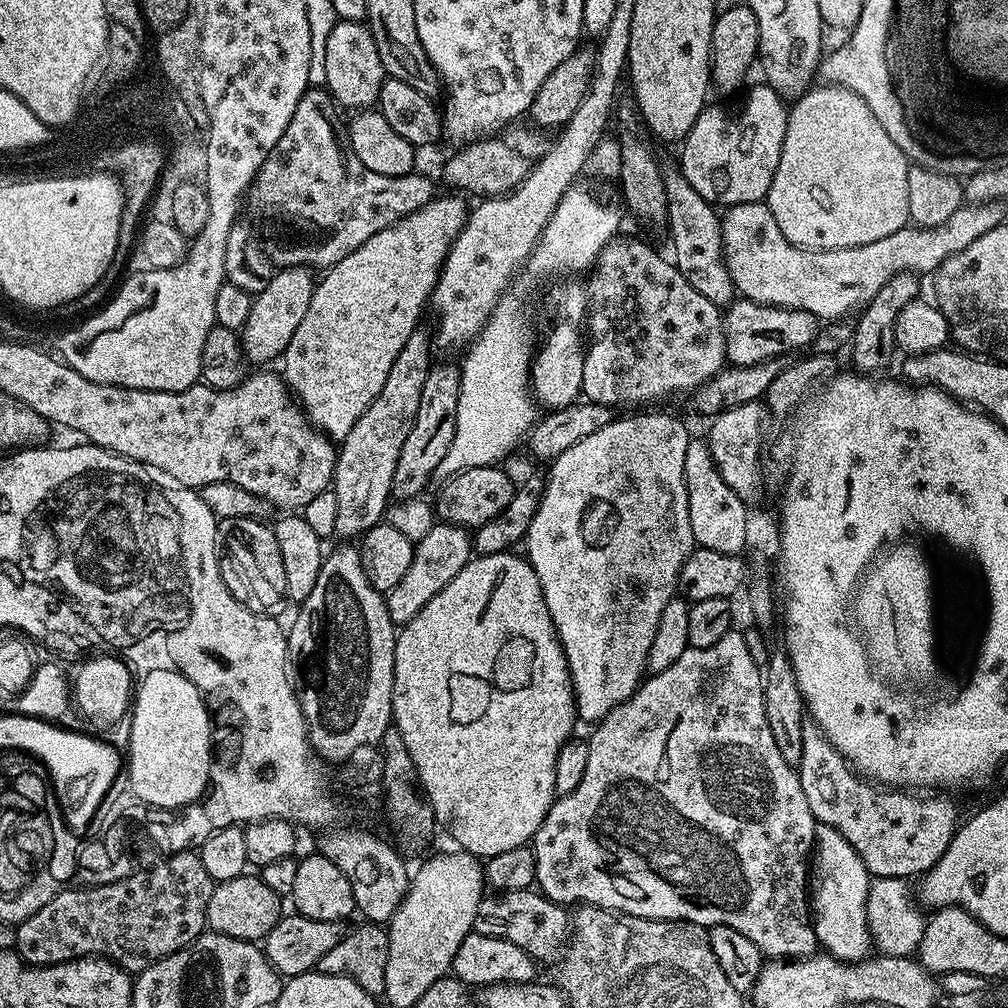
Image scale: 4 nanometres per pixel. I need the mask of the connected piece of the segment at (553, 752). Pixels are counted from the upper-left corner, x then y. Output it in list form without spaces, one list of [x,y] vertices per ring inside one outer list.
[[[515,551],[499,552],[489,556],[477,555],[469,560],[410,622],[403,625],[396,634],[394,650],[394,686],[392,687],[392,718],[394,726],[402,734],[406,742],[406,750],[410,750],[410,758],[414,758],[414,766],[418,770],[420,787],[432,804],[437,825],[444,828],[457,840],[459,847],[477,858],[491,858],[498,854],[506,854],[506,850],[523,848],[536,835],[538,826],[546,818],[550,806],[557,795],[554,790],[554,772],[558,762],[558,754],[562,746],[567,744],[573,735],[572,727],[578,724],[576,714],[576,695],[572,693],[572,679],[566,662],[566,654],[560,645],[558,634],[554,630],[554,622],[550,618],[550,610],[546,610],[546,602],[542,598],[542,586],[538,582],[538,574],[534,574],[531,562],[523,555],[515,556]]]

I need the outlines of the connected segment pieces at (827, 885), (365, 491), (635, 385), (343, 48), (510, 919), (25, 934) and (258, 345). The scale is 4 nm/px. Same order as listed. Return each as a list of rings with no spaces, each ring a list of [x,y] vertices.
[[[817,824],[816,841],[812,844],[812,855],[810,857],[810,915],[813,919],[812,929],[816,932],[817,945],[827,955],[839,960],[854,961],[865,959],[873,951],[872,935],[868,932],[868,898],[870,895],[870,877],[862,858],[834,830],[834,826]]]
[[[417,326],[410,338],[406,338],[406,346],[402,346],[398,358],[394,358],[394,366],[390,366],[390,374],[386,374],[386,382],[382,390],[378,390],[378,398],[374,398],[366,414],[354,422],[354,430],[339,441],[334,477],[334,491],[338,498],[338,518],[334,522],[337,537],[359,538],[385,519],[384,511],[392,493],[394,466],[398,466],[398,454],[402,454],[402,445],[414,426],[414,418],[418,418],[422,386],[426,386],[428,372],[434,363],[431,351],[429,329],[427,332],[424,326]]]
[[[621,235],[619,238],[612,239],[608,245],[602,250],[600,256],[596,258],[596,263],[592,265],[590,271],[587,273],[586,291],[588,293],[588,315],[586,317],[586,351],[584,354],[584,365],[582,366],[582,386],[580,387],[583,399],[590,404],[601,404],[613,410],[628,410],[631,404],[644,404],[640,406],[652,406],[655,400],[664,400],[667,396],[676,396],[679,392],[691,394],[696,391],[698,386],[702,386],[710,378],[714,378],[714,374],[718,374],[721,368],[726,364],[726,342],[724,341],[724,317],[721,309],[714,302],[710,302],[710,298],[702,298],[702,294],[698,294],[698,290],[694,290],[694,286],[690,286],[690,282],[686,282],[686,278],[682,278],[682,274],[676,268],[675,263],[667,255],[659,256],[650,245],[644,240],[631,240],[630,237]]]
[[[342,20],[330,30],[326,41],[326,87],[333,101],[351,110],[368,110],[379,101],[386,73],[372,29],[359,20]]]
[[[523,888],[509,892],[493,891],[485,895],[478,906],[474,929],[490,938],[514,942],[514,946],[526,950],[526,954],[537,962],[555,961],[570,939],[570,912],[565,905],[555,904],[536,890]]]
[[[187,850],[183,852],[174,852],[167,857],[168,864],[156,864],[153,868],[148,868],[145,872],[133,871],[131,875],[123,877],[118,881],[112,881],[109,884],[95,884],[91,886],[81,886],[82,888],[65,887],[46,906],[42,906],[42,910],[38,910],[34,914],[30,914],[30,918],[26,918],[21,924],[15,925],[14,928],[14,950],[28,964],[37,964],[42,966],[50,966],[52,964],[61,964],[62,962],[70,962],[71,960],[81,960],[84,956],[103,956],[120,965],[125,972],[129,974],[139,974],[145,972],[154,962],[158,962],[162,958],[166,958],[170,954],[174,954],[178,950],[182,950],[187,944],[192,944],[205,931],[206,925],[206,906],[210,902],[210,894],[214,887],[214,881],[210,878],[210,874],[206,874],[206,866],[202,866],[202,858],[195,851]]]
[[[281,268],[273,275],[266,290],[255,293],[250,306],[250,318],[246,318],[238,335],[243,353],[256,366],[268,366],[271,360],[279,361],[283,357],[286,346],[290,346],[290,338],[294,338],[294,330],[302,323],[306,310],[310,307],[310,298],[314,287],[314,276],[309,269]]]

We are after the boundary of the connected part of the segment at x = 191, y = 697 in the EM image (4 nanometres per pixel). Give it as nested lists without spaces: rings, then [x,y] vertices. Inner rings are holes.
[[[150,671],[139,681],[128,729],[130,770],[126,775],[131,780],[134,794],[143,802],[143,805],[156,806],[155,809],[158,810],[173,810],[200,800],[208,787],[209,770],[213,761],[214,726],[203,693],[190,679],[181,672]]]

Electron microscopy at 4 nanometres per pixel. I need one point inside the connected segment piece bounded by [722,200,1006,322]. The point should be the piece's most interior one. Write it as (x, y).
(765, 267)

